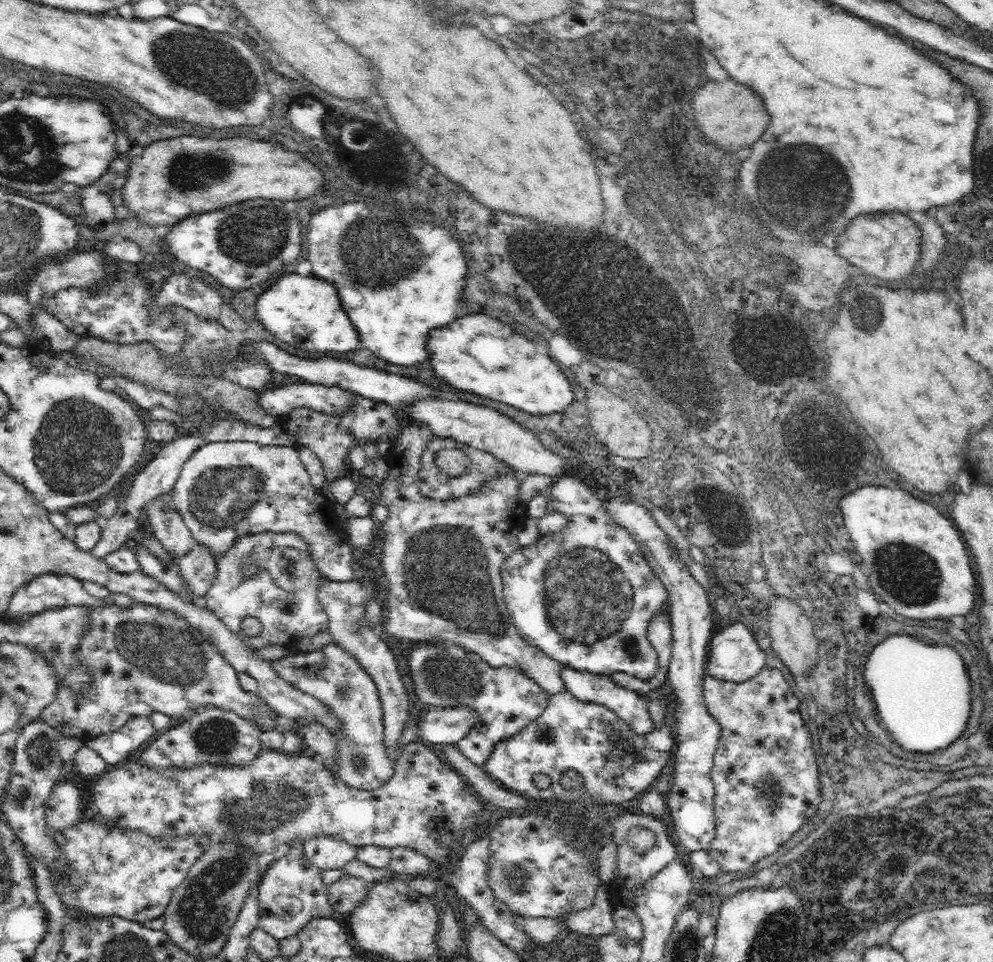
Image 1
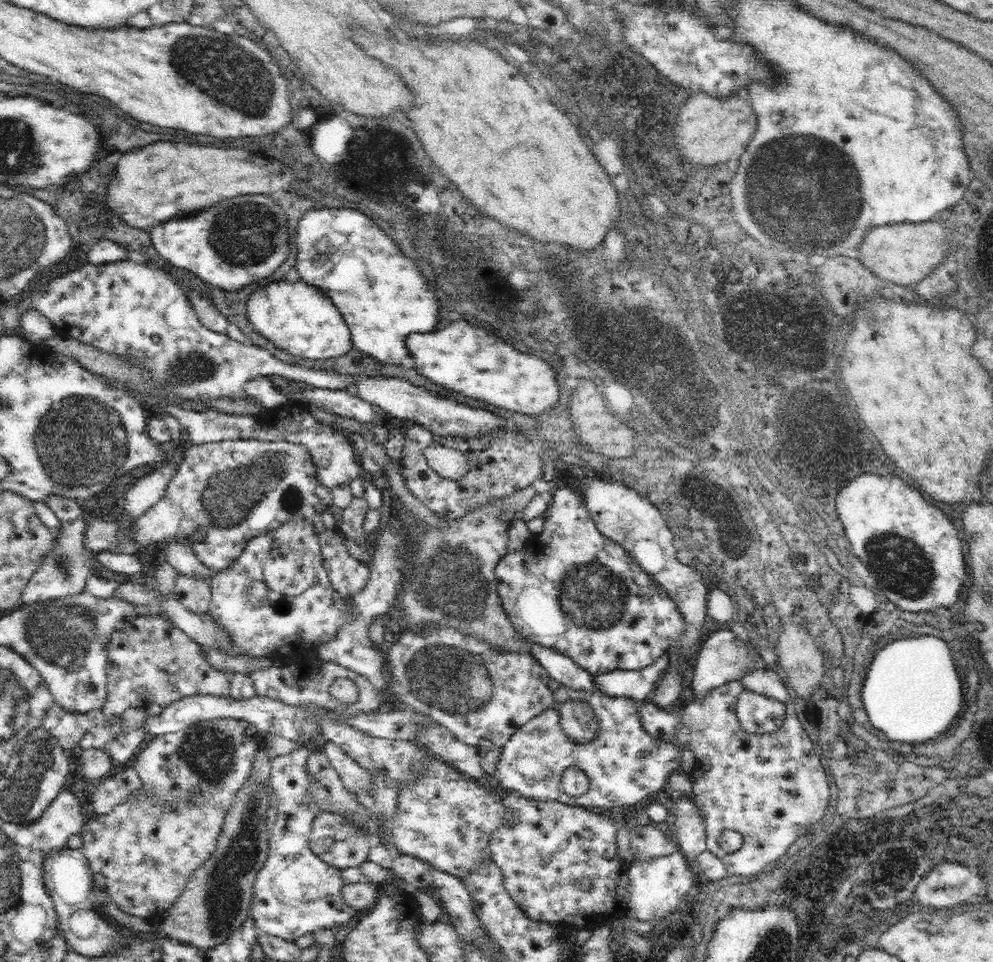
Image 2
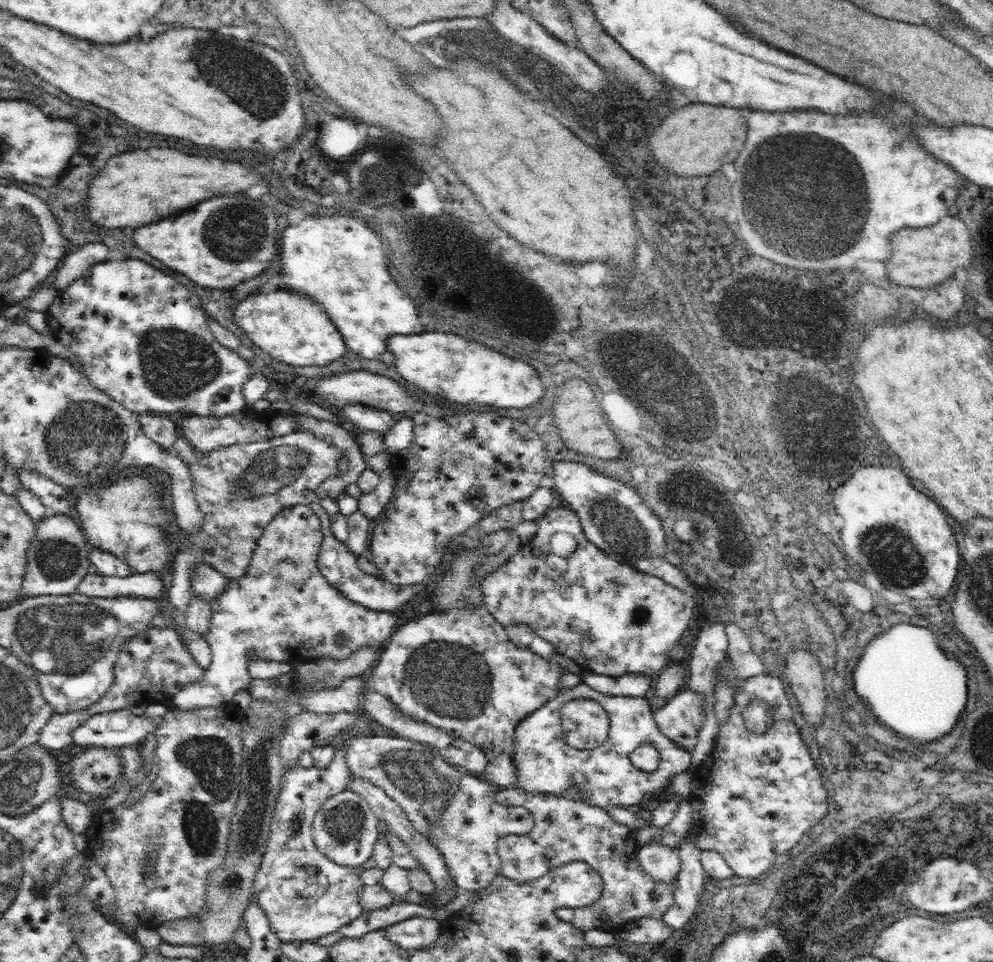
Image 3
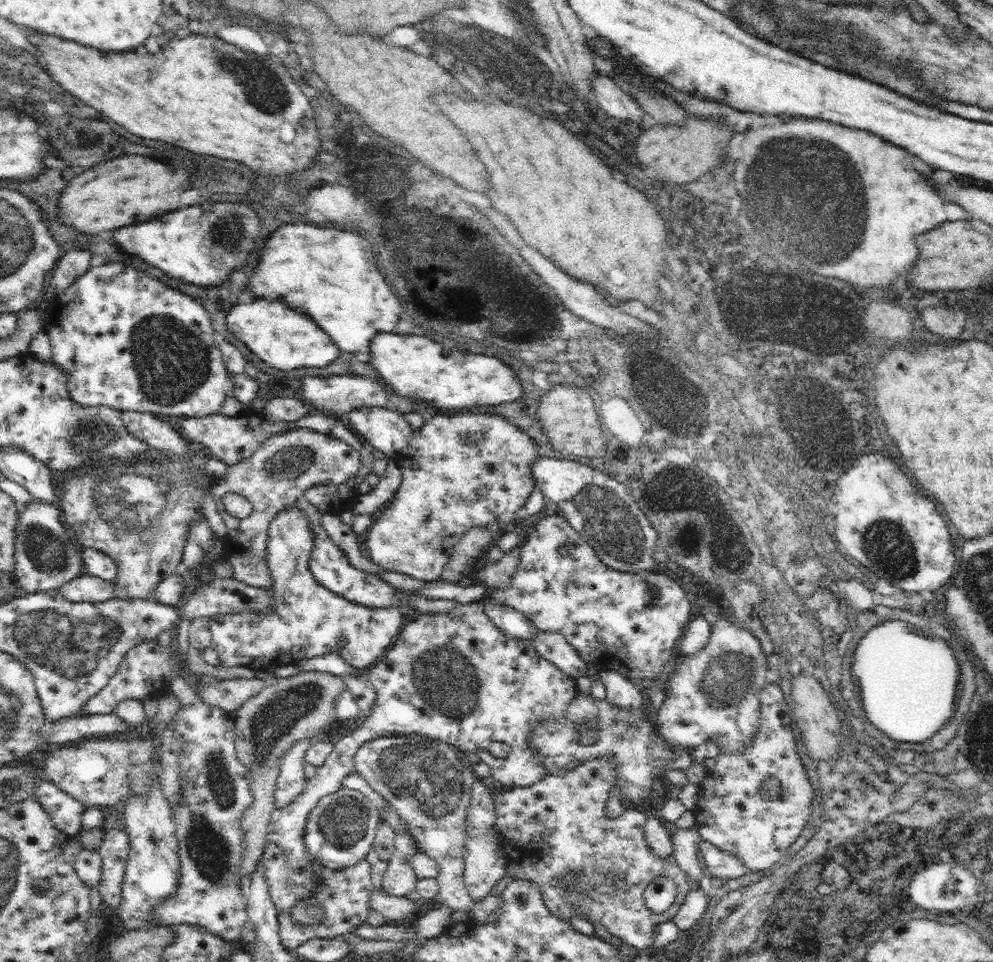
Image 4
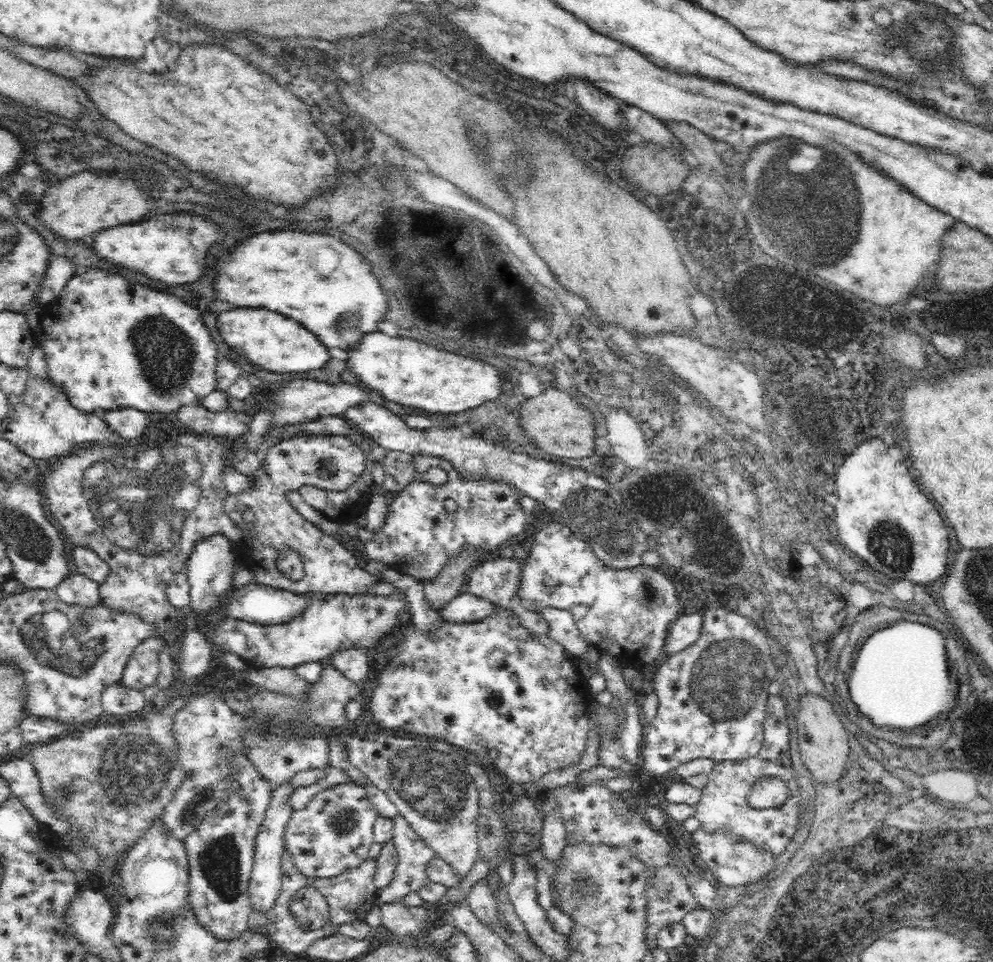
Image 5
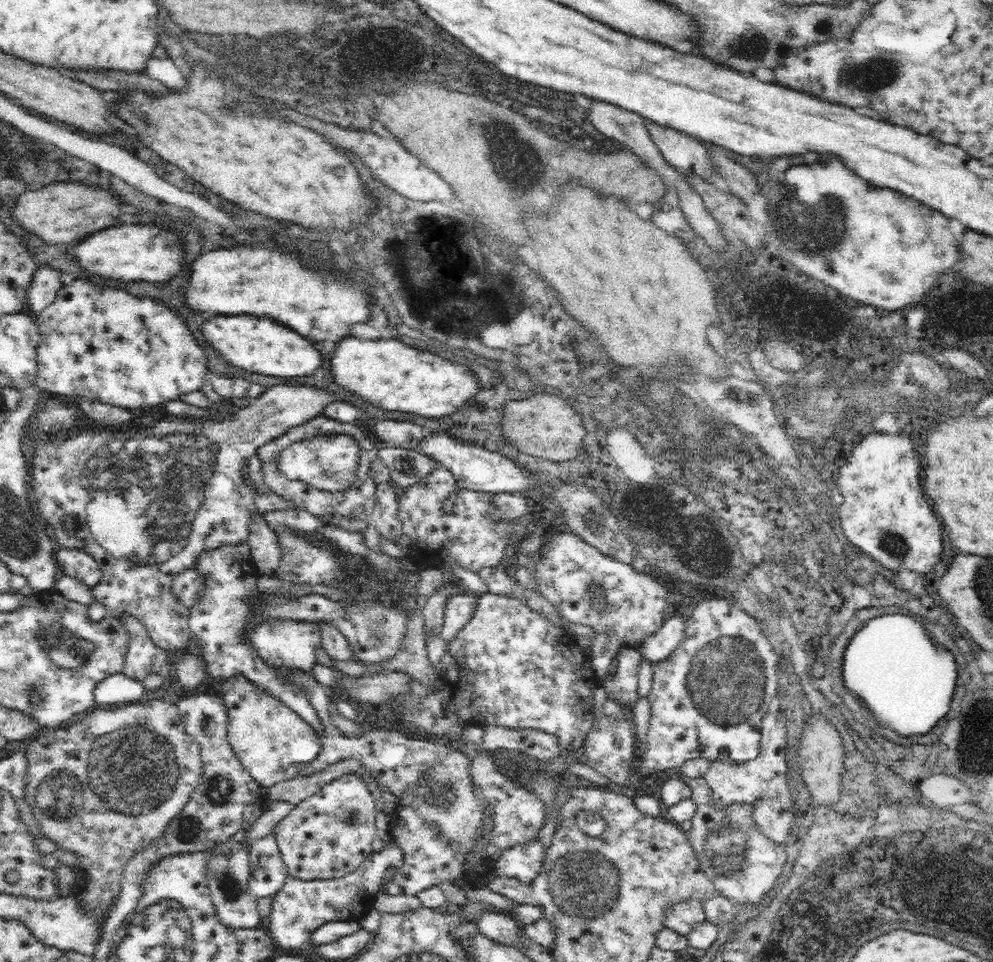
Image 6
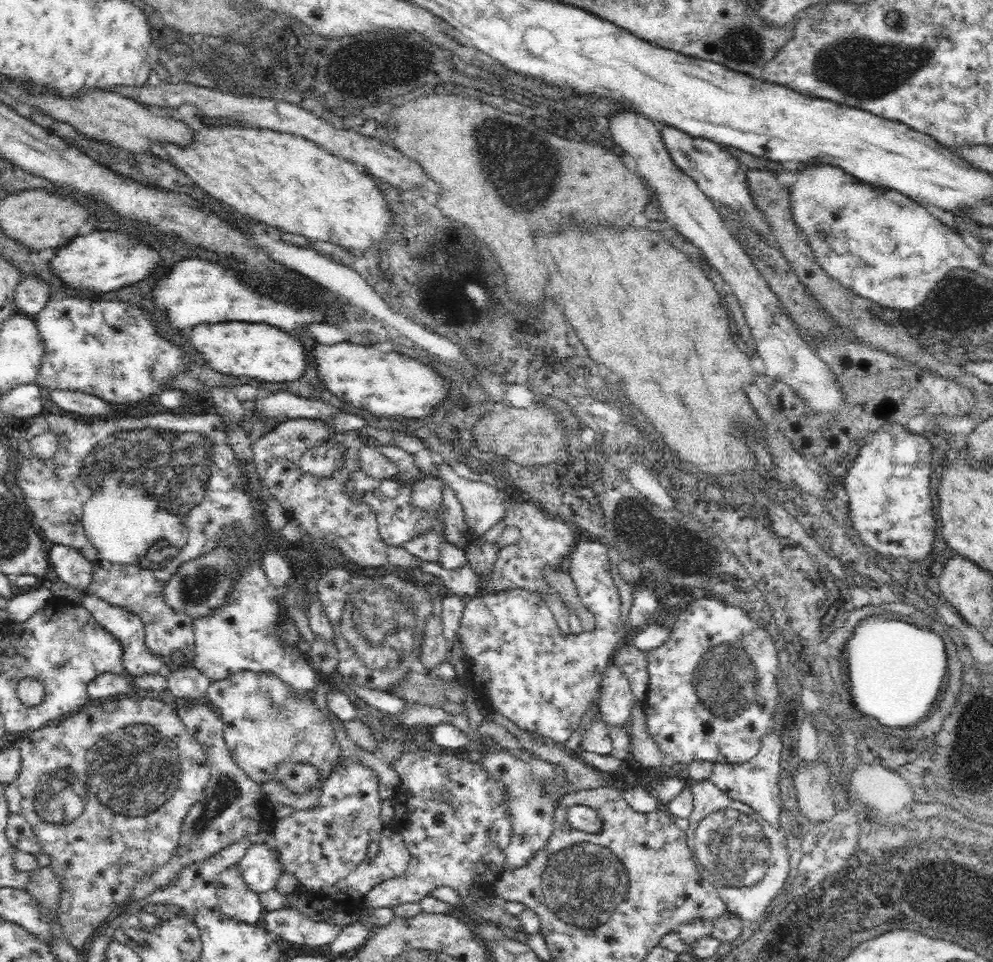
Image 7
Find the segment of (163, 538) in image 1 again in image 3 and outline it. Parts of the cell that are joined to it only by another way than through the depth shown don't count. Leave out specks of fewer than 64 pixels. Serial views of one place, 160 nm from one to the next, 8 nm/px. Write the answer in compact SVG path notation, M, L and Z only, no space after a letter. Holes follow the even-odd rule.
M206 562L198 563L189 578L192 592L208 602L215 601L217 596L221 595L221 592L227 587L229 581Z

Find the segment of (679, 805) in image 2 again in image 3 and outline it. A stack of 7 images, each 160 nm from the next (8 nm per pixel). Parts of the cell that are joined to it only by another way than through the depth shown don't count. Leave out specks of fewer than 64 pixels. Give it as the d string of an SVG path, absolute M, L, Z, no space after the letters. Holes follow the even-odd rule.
M690 838L682 848L679 848L681 868L678 872L675 886L675 904L672 905L661 919L673 930L683 928L696 912L700 904L700 893L704 888L705 870L700 860L702 850L697 839Z

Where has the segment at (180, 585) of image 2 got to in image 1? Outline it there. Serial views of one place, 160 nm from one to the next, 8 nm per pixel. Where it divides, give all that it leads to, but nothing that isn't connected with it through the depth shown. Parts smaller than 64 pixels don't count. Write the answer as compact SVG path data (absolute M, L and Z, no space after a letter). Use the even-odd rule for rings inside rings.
M196 542L184 556L178 558L177 563L184 577L184 587L194 597L204 598L207 590L217 574L217 560L208 547Z

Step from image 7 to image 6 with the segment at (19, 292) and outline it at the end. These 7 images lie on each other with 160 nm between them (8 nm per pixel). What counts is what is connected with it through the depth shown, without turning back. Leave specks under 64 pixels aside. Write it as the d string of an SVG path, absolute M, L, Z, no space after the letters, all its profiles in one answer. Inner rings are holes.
M39 266L32 274L26 290L26 310L31 316L41 314L54 303L58 290L62 287L61 273L52 267Z

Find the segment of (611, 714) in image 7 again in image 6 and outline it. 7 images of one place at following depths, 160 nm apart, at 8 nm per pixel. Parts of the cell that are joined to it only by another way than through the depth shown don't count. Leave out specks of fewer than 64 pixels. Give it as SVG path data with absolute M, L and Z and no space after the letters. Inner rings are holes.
M623 643L613 665L599 678L599 685L606 693L607 700L614 701L625 712L629 711L639 697L637 668L642 658L637 646Z

